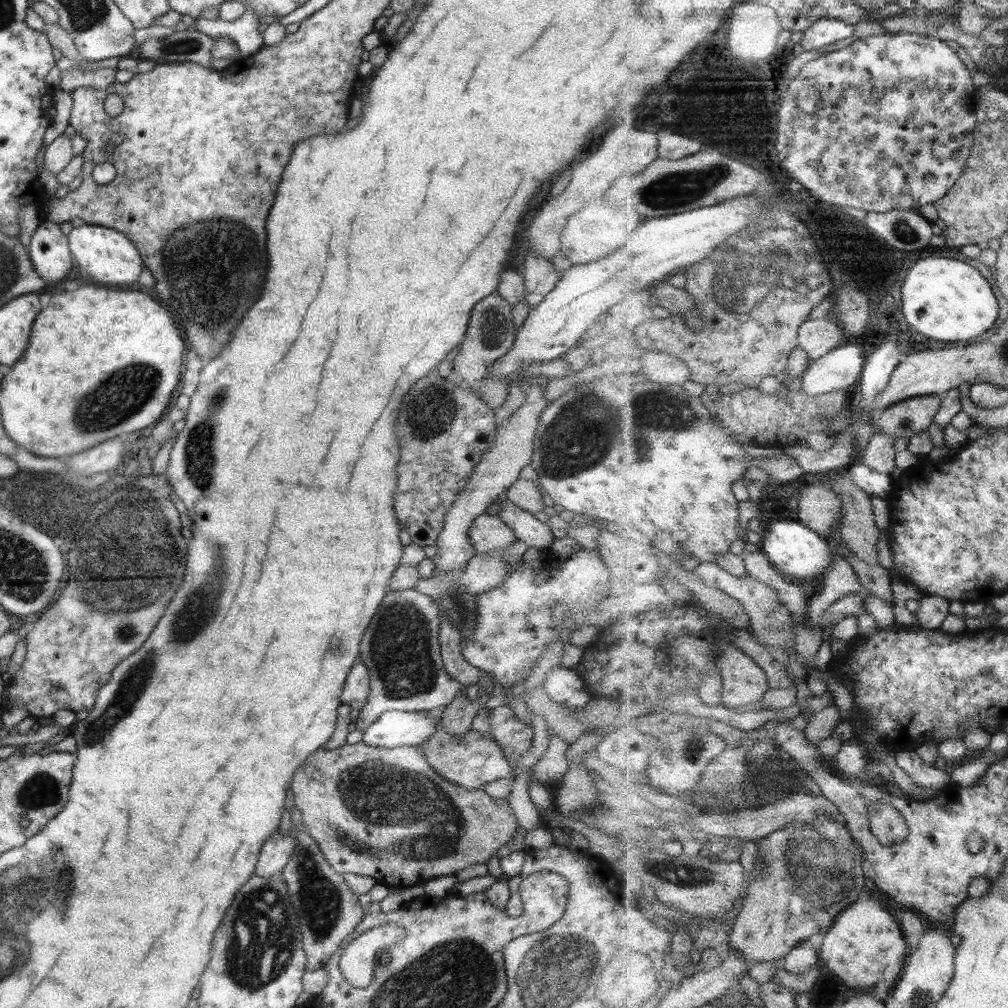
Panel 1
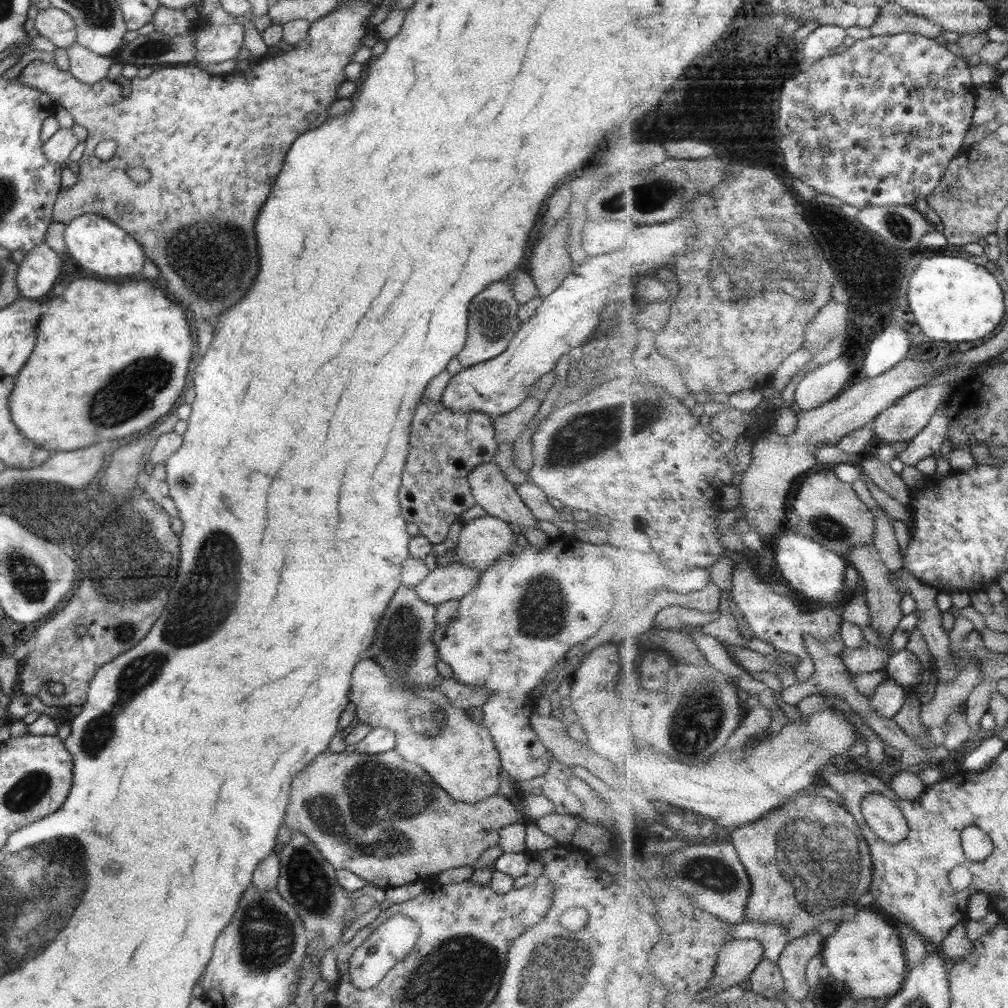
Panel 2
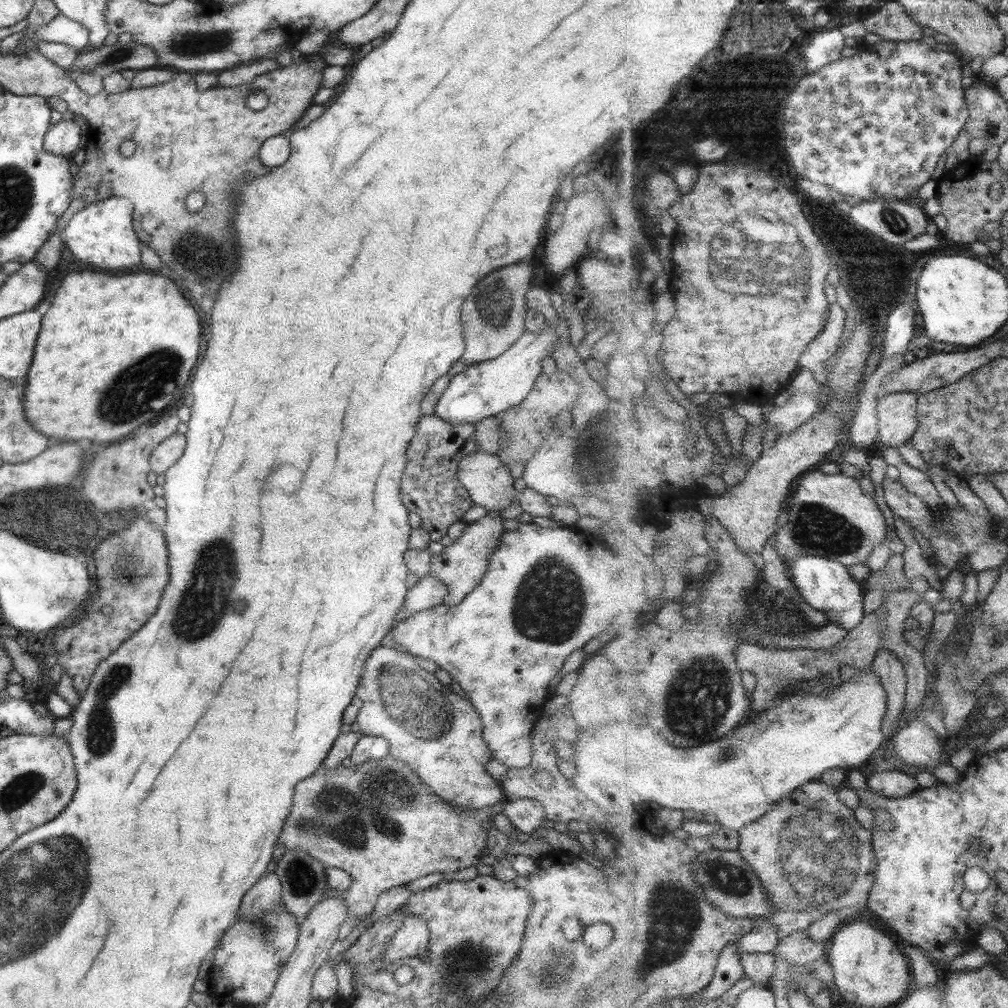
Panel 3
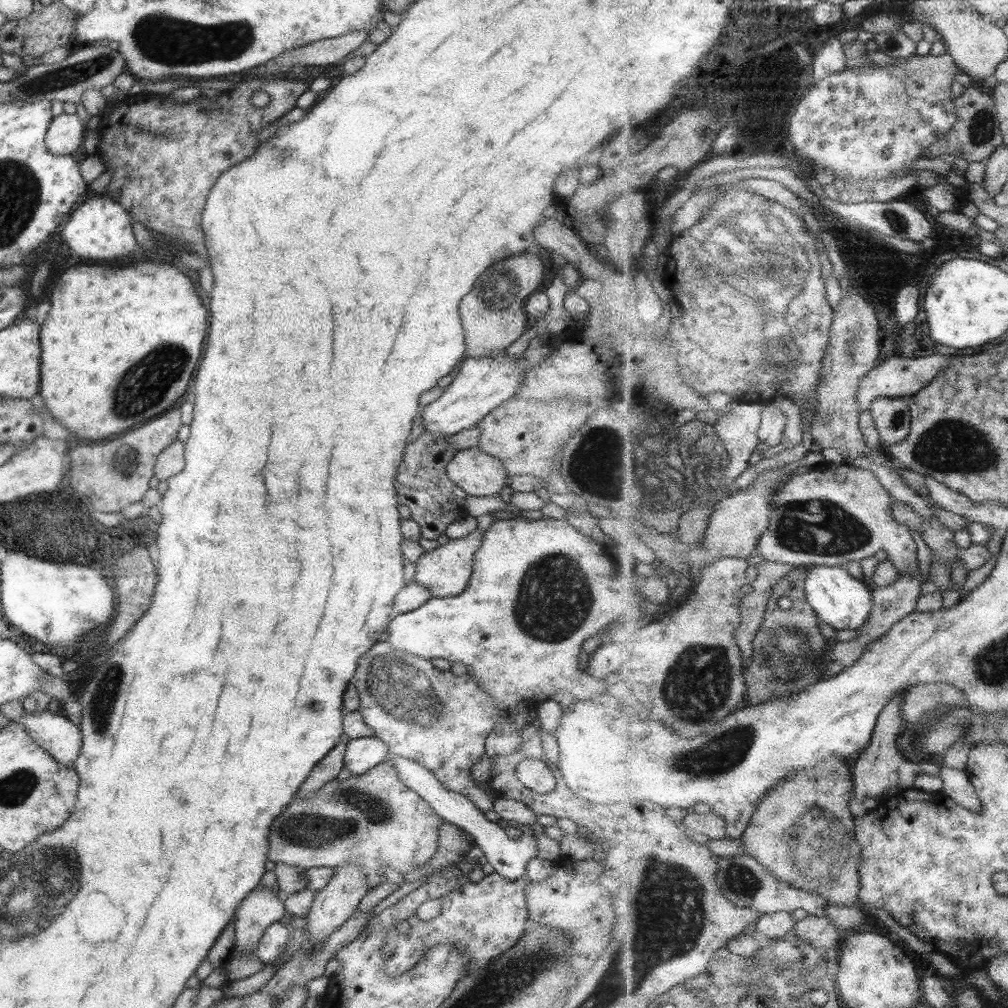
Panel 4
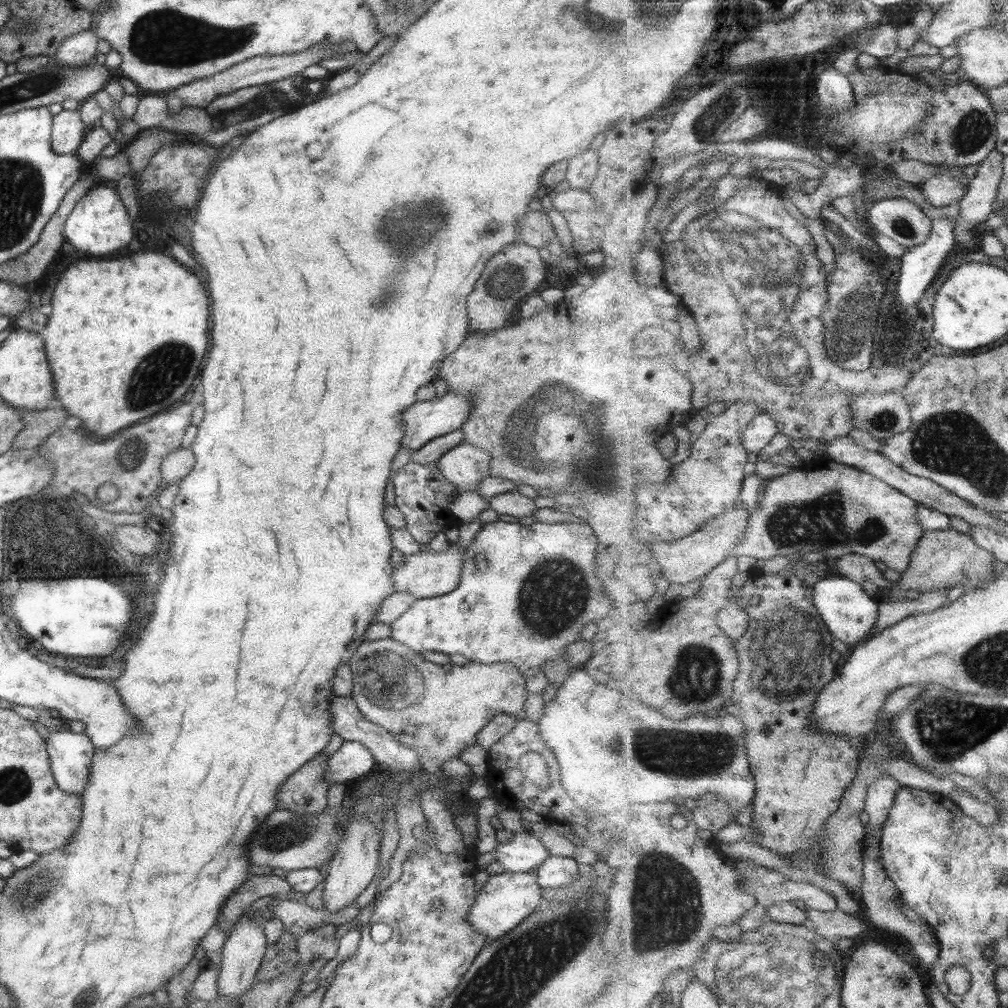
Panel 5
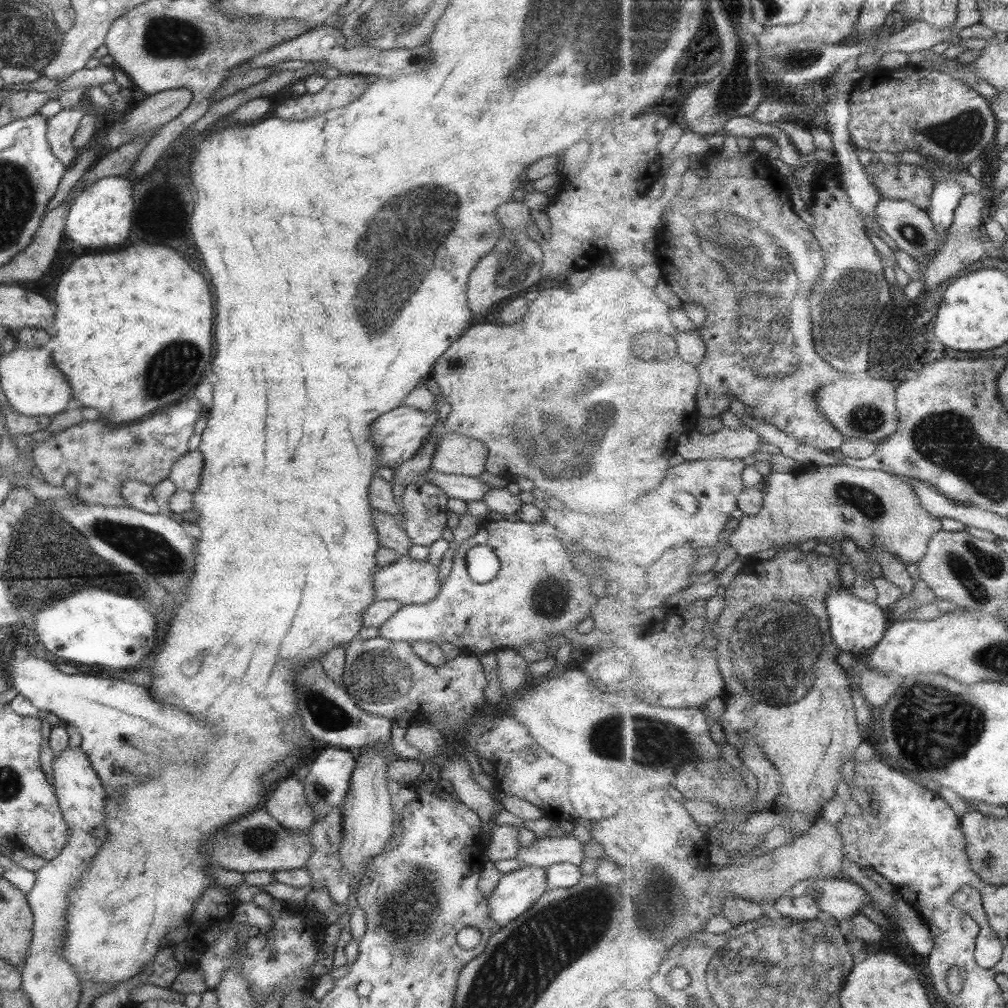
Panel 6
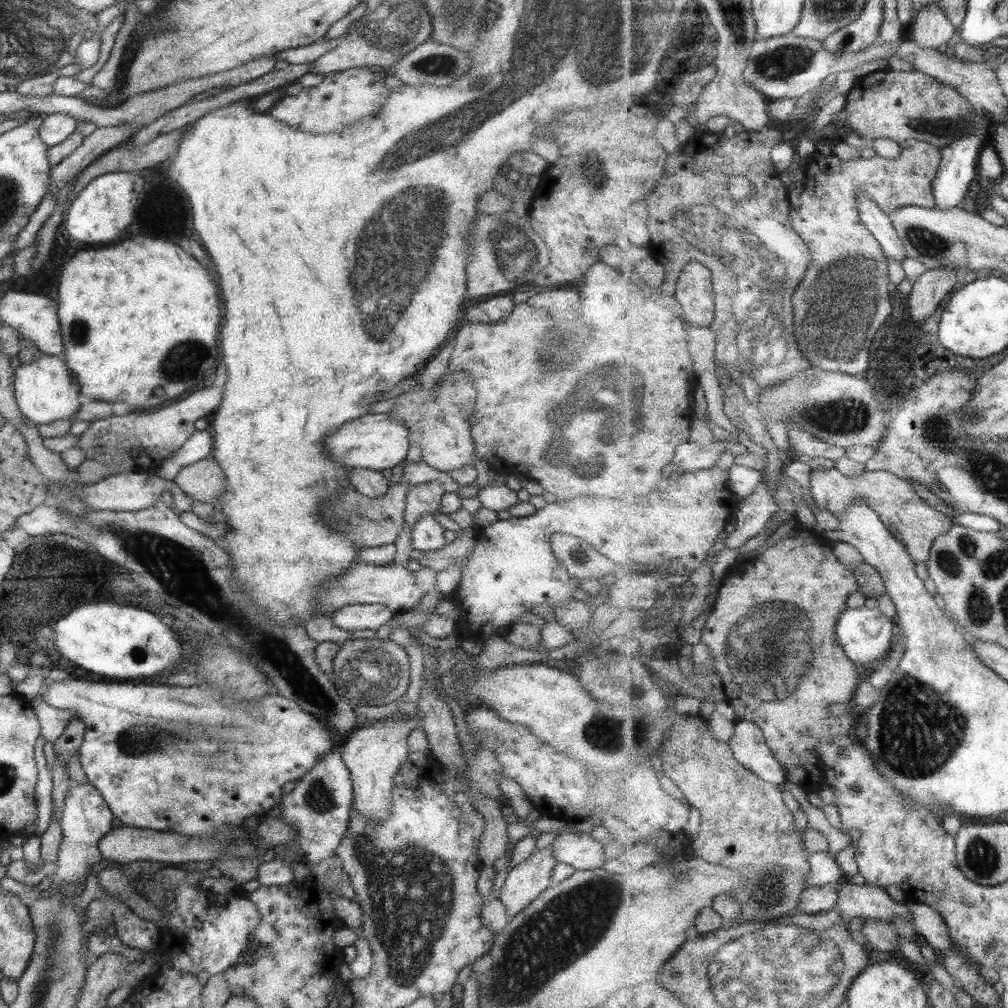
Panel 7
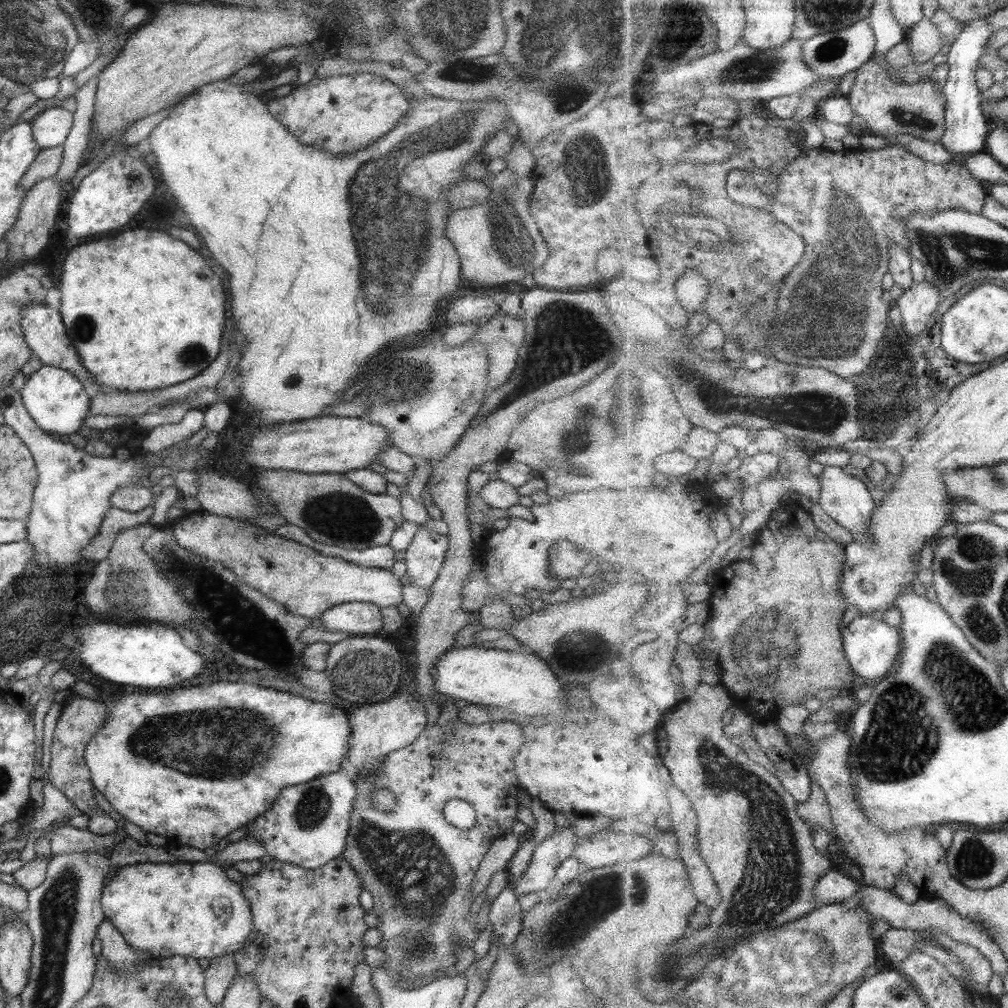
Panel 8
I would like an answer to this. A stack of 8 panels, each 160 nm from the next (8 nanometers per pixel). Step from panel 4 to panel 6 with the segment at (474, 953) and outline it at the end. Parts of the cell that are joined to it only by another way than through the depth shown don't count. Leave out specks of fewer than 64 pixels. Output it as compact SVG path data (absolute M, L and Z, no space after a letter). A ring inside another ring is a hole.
M523 865L518 869L505 873L499 879L497 886L493 889L491 896L487 898L487 908L491 920L497 923L498 928L505 926L510 920L517 918L522 912L525 912L545 891L549 888L546 881L546 869L531 865Z

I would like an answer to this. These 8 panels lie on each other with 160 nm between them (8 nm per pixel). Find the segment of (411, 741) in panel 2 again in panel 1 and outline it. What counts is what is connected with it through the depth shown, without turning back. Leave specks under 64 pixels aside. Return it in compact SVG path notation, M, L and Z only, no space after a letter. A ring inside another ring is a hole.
M360 660L355 661L344 680L342 693L340 694L341 704L358 711L363 708L370 689L369 681L367 667ZM435 716L435 719L436 723L430 737L416 744L416 747L423 753L425 762L441 778L470 791L479 791L483 784L499 778L514 778L500 746L493 739L488 739L471 728L458 737L452 737L444 729L439 717Z

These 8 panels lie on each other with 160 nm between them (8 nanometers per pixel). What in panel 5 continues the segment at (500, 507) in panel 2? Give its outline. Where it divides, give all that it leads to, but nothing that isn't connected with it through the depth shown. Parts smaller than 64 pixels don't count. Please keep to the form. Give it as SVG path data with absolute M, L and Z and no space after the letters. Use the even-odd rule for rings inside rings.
M460 441L436 460L436 467L457 490L474 490L478 482L487 476L490 454L482 448Z

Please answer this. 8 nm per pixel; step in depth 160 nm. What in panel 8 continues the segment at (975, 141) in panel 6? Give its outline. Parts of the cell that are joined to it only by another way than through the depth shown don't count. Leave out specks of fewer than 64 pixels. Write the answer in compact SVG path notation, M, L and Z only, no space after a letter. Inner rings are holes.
M869 61L856 71L854 85L847 95L853 110L860 115L875 135L891 136L896 134L911 134L924 141L941 141L946 130L945 110L947 97L945 88L935 89L931 79L919 79L917 84L895 82L892 73L881 64Z

